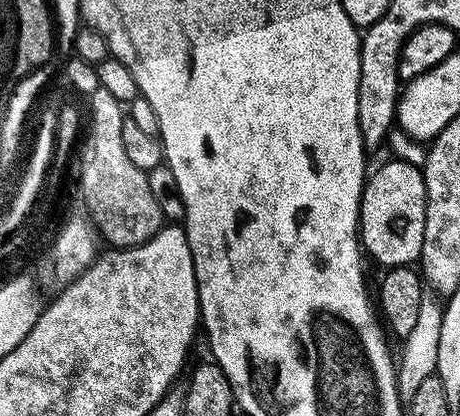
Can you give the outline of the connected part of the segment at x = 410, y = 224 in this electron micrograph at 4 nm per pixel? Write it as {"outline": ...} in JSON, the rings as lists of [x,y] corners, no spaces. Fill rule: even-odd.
{"outline":[[[389,161],[371,174],[362,191],[360,243],[365,254],[382,266],[414,267],[421,260],[426,224],[426,177],[422,167]]]}

